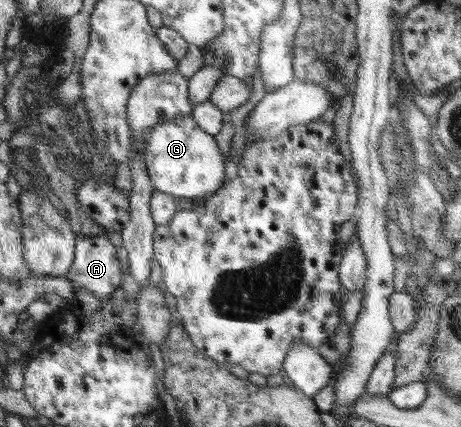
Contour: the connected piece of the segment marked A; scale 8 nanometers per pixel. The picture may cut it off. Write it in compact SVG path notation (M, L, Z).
M107 235L100 237L77 237L76 260L65 280L73 286L73 296L77 288L89 290L99 301L110 300L111 292L119 286L121 268L117 260L115 246L107 240Z

